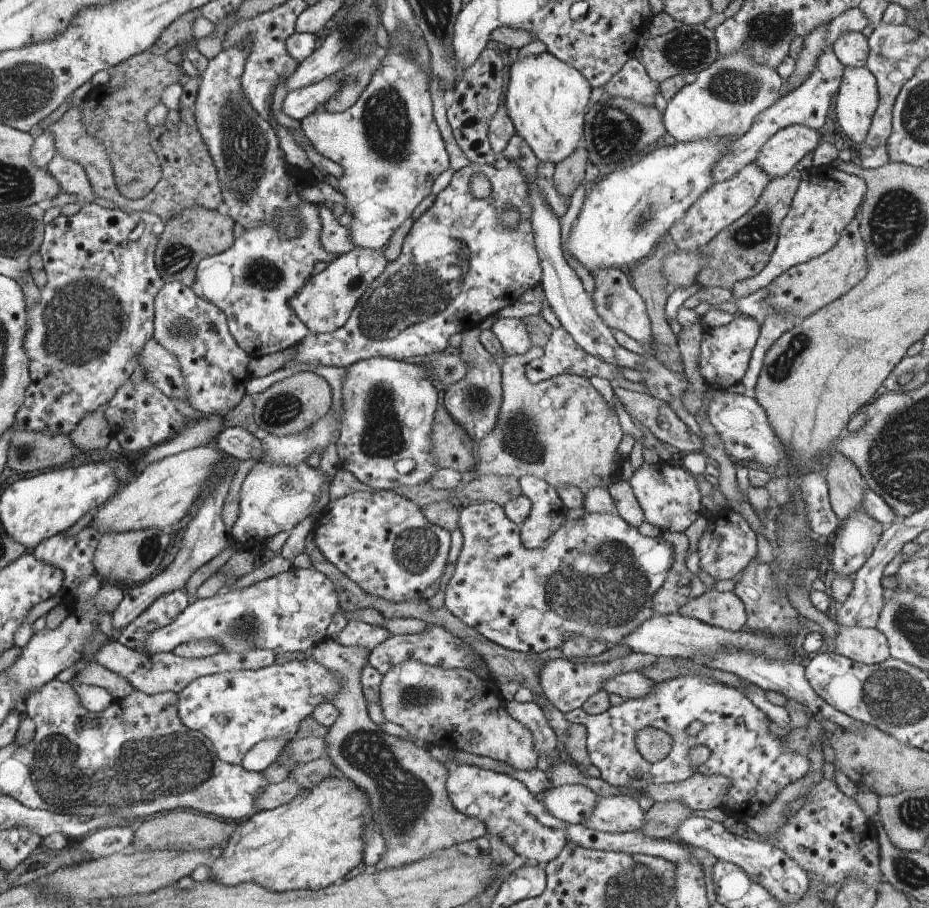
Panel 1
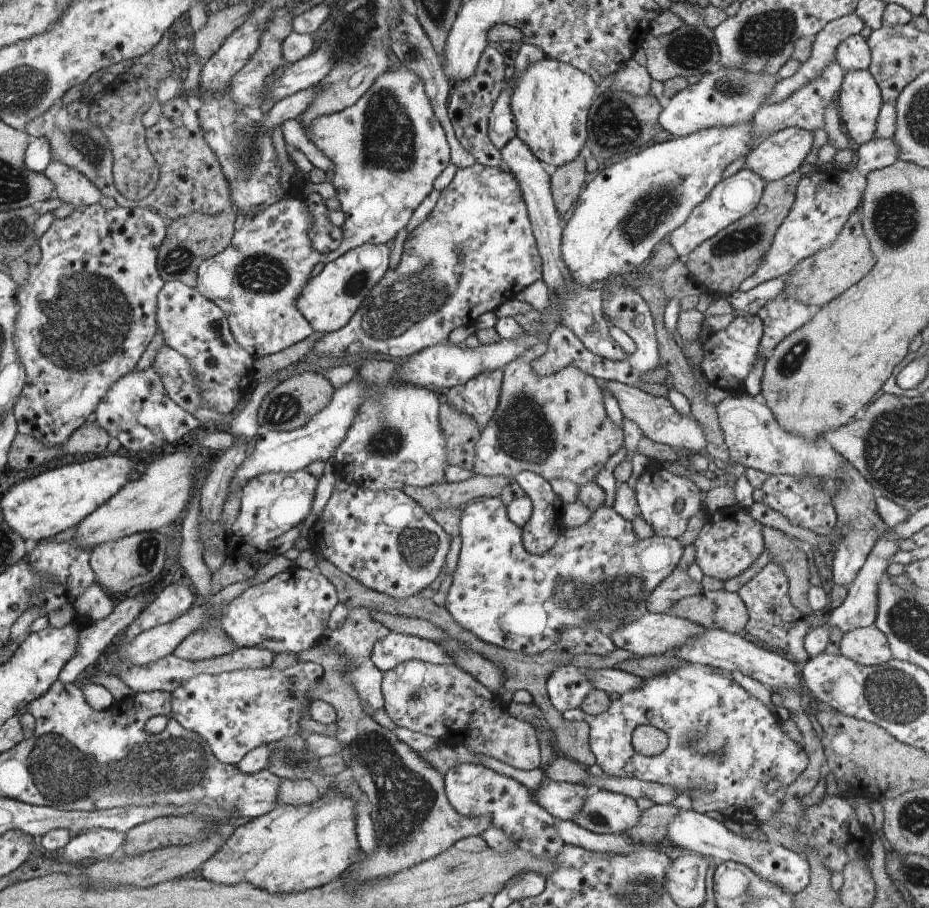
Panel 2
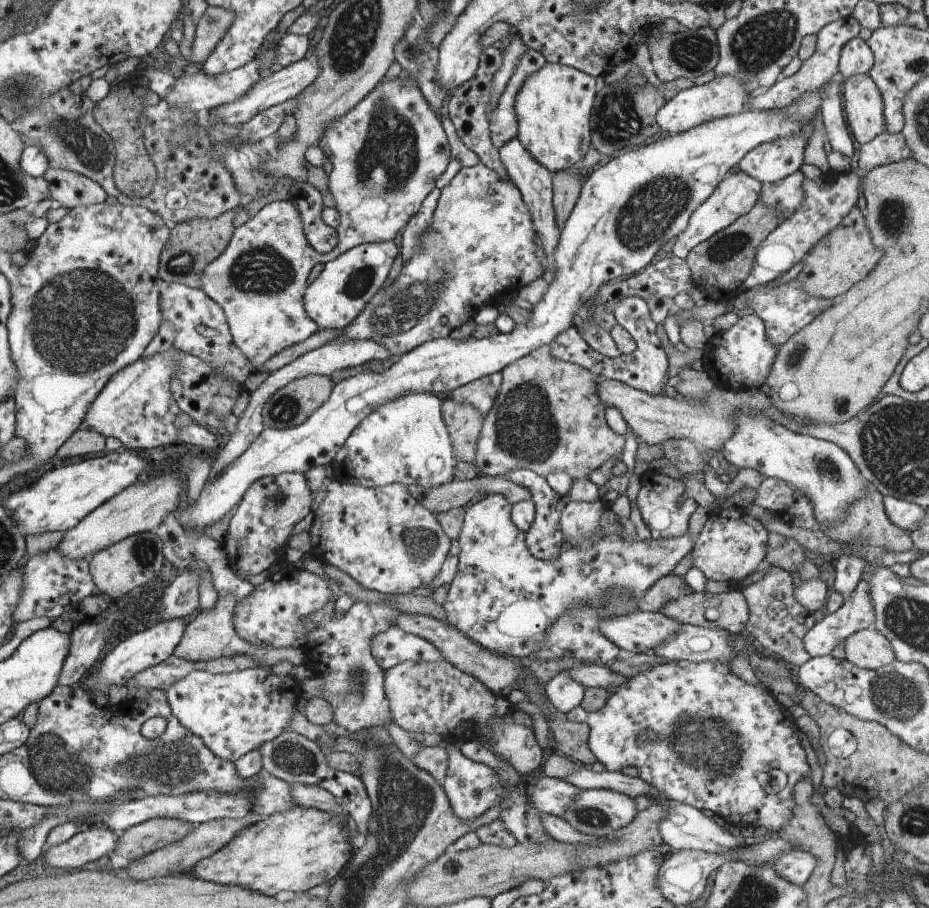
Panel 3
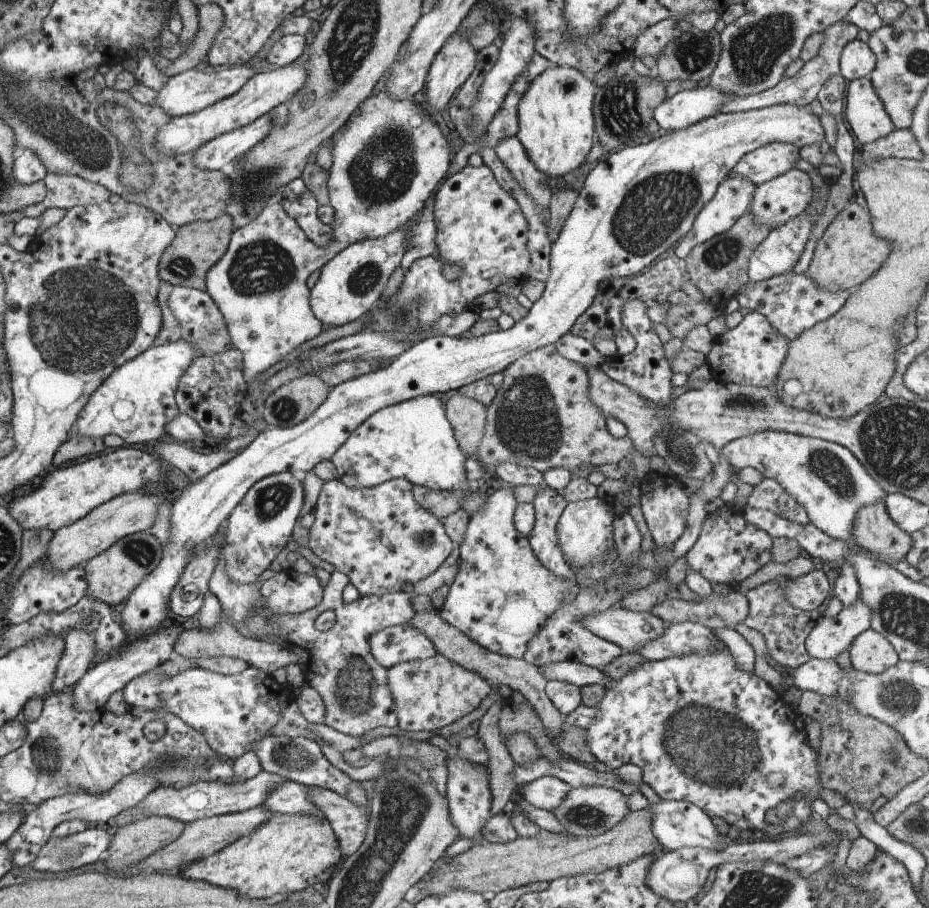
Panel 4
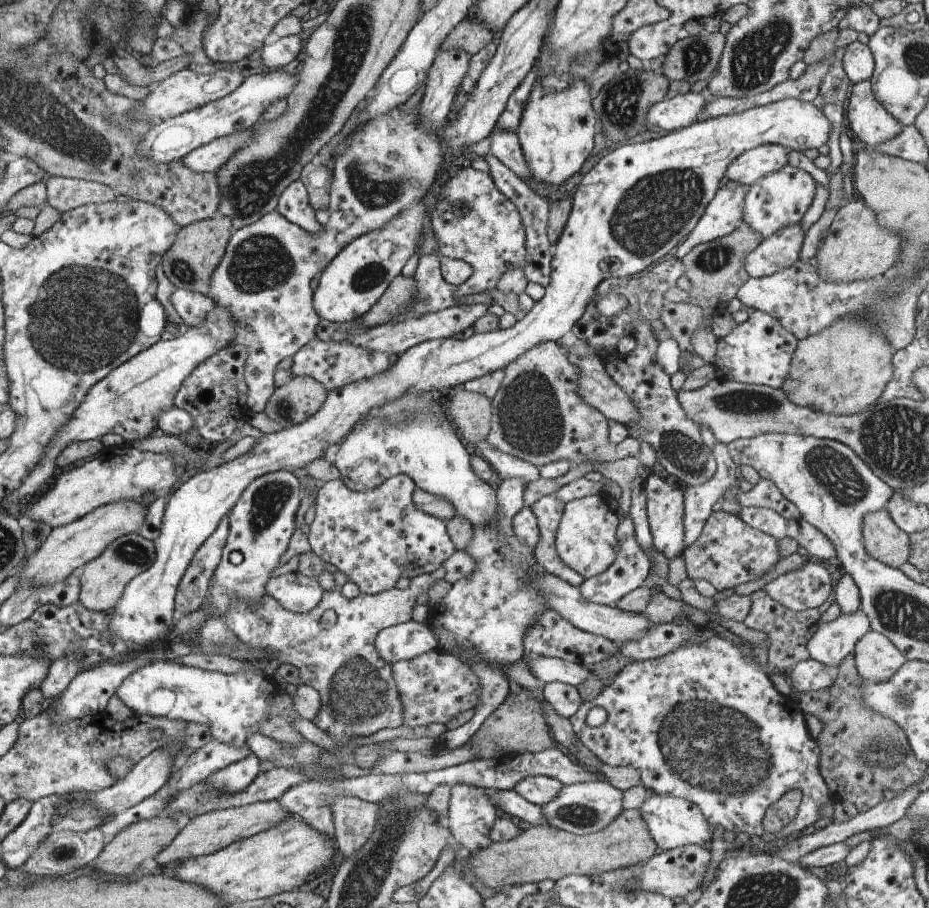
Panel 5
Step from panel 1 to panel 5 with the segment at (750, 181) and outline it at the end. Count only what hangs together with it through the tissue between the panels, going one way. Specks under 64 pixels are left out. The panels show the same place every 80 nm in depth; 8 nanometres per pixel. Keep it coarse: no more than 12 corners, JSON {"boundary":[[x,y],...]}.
{"boundary":[[724,180],[694,230],[676,248],[733,233],[743,218],[747,185]]}

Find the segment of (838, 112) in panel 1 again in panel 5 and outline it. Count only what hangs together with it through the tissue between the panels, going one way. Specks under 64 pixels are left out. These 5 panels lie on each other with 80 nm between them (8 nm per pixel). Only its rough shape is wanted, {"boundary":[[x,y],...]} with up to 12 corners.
{"boundary":[[871,81],[852,86],[849,128],[868,148],[903,127],[877,101]]}

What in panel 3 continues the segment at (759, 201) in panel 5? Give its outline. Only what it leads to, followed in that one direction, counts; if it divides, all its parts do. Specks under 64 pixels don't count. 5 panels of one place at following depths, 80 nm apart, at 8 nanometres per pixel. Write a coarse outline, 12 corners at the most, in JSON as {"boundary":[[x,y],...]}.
{"boundary":[[803,172],[763,185],[760,201],[787,219],[804,198]]}

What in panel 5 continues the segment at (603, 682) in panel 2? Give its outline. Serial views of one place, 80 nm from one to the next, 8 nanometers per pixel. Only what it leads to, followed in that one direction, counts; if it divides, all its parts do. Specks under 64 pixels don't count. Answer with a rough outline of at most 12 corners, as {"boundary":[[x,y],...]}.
{"boundary":[[524,656],[546,684],[560,681],[577,687],[594,677],[582,663]]}

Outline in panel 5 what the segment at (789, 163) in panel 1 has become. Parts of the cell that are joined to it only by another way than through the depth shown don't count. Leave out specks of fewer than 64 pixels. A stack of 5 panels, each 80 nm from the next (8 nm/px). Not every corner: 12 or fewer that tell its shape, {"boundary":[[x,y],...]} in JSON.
{"boundary":[[760,145],[736,157],[725,180],[753,185],[788,165],[790,149]]}

